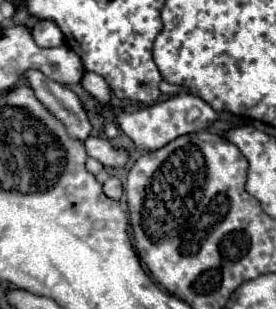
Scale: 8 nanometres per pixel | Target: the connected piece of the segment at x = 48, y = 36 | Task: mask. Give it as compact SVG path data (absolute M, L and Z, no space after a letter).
M39 20L33 26L31 34L33 34L35 44L41 46L41 48L57 48L57 46L63 46L63 32L51 20Z

